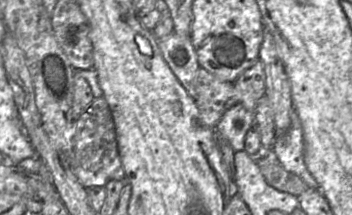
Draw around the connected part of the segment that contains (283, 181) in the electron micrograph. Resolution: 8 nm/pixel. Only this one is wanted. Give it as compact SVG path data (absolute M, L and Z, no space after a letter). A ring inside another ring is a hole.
M262 152L256 160L266 182L274 189L299 197L308 186L298 176L287 172L270 152Z

